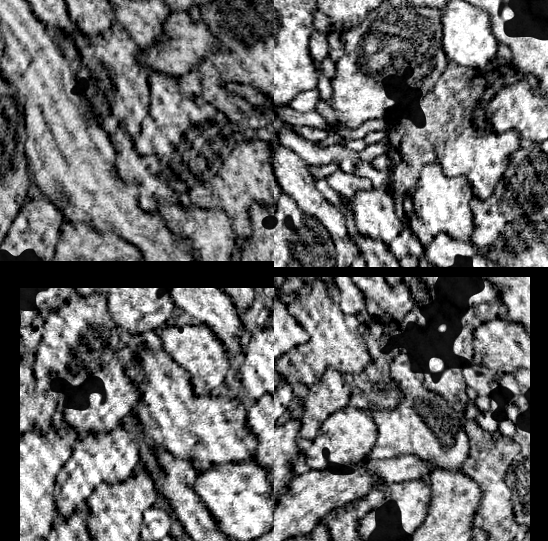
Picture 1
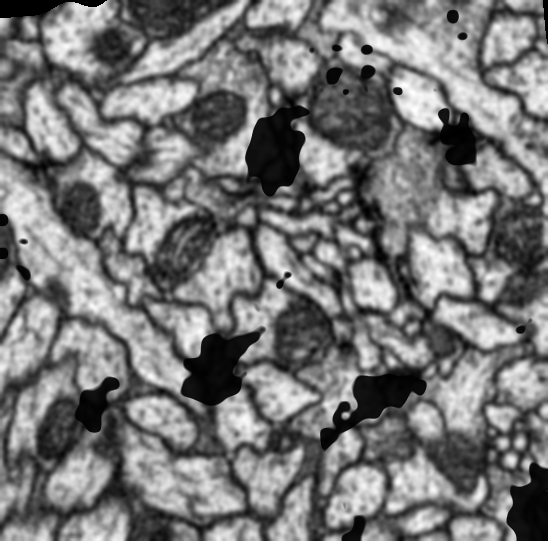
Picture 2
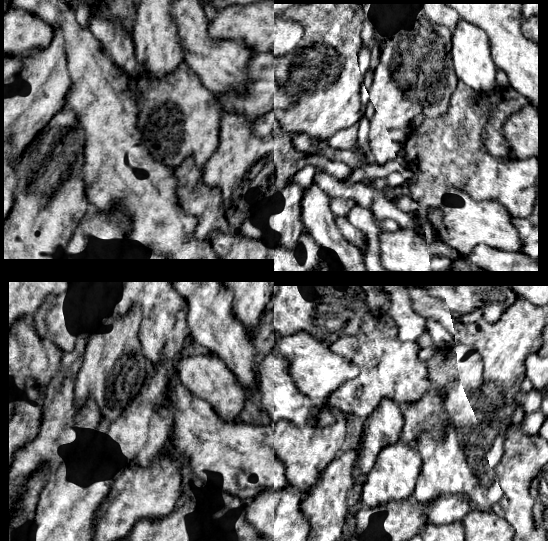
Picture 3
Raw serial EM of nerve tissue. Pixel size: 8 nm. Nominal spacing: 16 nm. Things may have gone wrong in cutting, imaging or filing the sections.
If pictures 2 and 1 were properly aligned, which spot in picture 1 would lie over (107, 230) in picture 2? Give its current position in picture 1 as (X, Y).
(121, 122)

